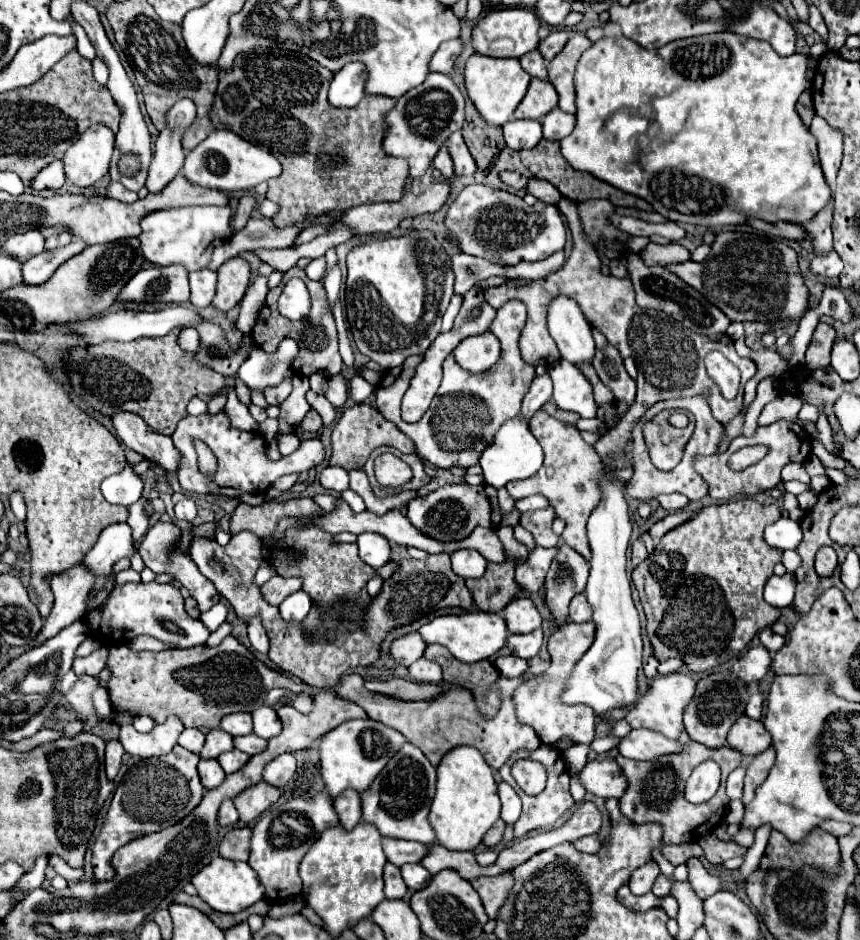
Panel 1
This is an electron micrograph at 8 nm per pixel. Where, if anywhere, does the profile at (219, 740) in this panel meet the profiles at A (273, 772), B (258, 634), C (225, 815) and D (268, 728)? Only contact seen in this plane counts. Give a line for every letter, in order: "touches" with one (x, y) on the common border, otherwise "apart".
A: apart
B: apart
C: apart
D: apart

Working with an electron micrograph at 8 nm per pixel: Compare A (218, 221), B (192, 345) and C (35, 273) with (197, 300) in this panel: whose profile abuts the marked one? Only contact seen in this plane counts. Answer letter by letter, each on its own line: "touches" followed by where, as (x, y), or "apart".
A: touches (198, 269)
B: apart
C: apart

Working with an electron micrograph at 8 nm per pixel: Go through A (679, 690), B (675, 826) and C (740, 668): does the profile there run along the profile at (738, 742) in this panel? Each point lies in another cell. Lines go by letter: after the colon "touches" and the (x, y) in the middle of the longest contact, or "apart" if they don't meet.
A: apart
B: touches (736, 750)
C: apart

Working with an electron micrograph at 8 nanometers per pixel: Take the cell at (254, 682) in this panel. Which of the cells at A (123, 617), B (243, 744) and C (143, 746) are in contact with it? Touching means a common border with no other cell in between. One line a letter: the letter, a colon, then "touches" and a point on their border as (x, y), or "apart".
A: touches (190, 647)
B: apart
C: touches (174, 715)

